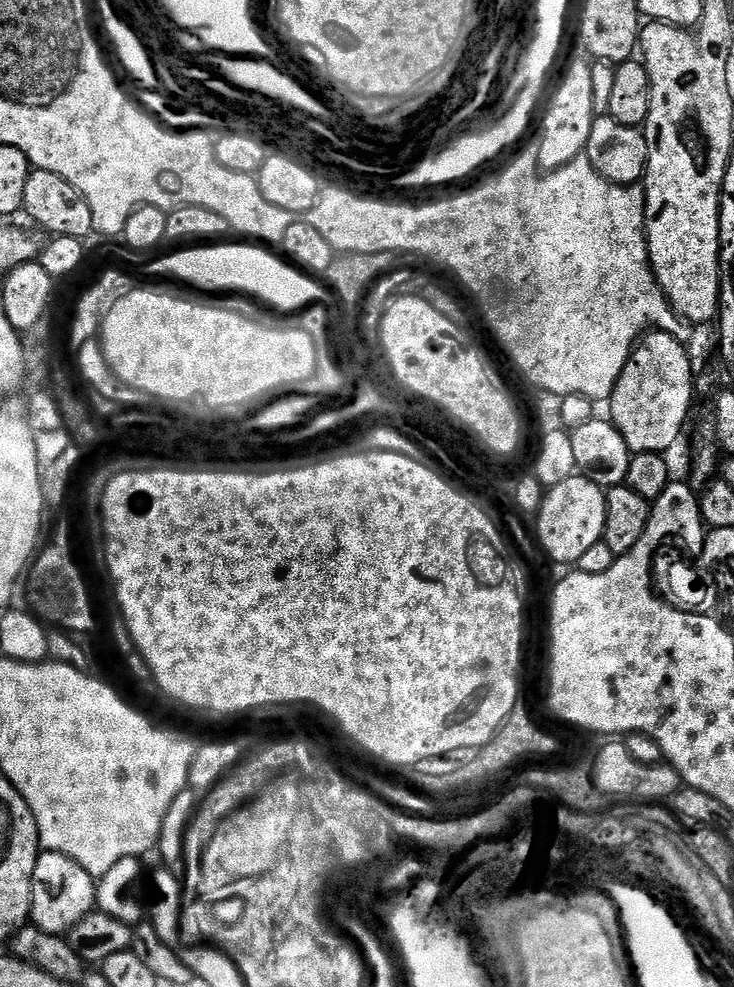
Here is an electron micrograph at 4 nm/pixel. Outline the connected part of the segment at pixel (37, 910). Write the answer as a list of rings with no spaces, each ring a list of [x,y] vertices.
[[[41,851],[34,866],[31,923],[37,928],[67,934],[77,922],[96,908],[97,881],[78,862],[60,852]]]

